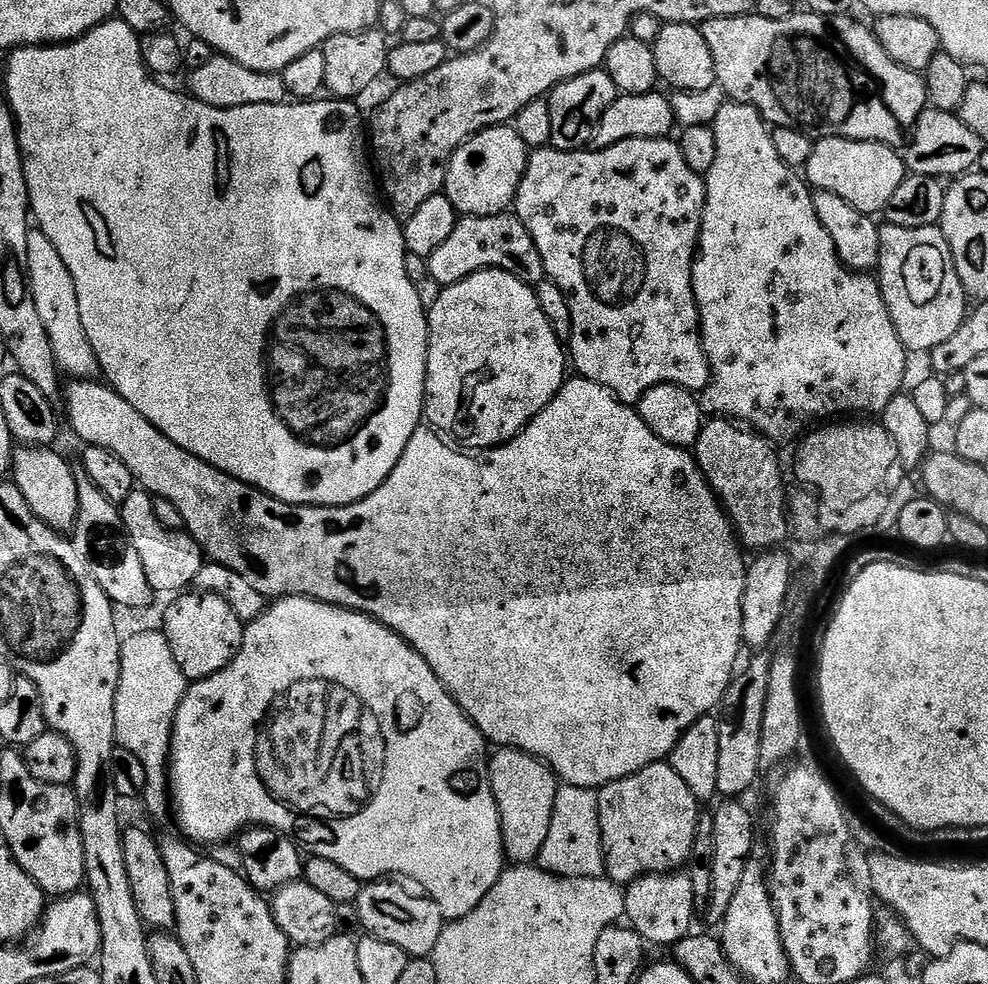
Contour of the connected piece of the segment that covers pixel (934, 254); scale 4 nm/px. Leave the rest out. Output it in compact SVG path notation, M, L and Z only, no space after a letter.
M885 223L880 229L879 272L880 293L888 307L890 318L894 322L898 338L904 343L909 353L931 353L934 346L942 346L942 342L946 342L946 338L951 338L954 330L962 326L962 322L970 311L970 297L964 291L962 282L958 278L952 251L939 227L907 228Z

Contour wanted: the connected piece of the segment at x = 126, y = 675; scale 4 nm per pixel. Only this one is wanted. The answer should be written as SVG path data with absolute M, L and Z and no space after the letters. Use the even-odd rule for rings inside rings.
M163 631L136 632L133 636L123 637L120 646L120 677L114 698L116 742L119 747L130 750L130 754L134 754L134 758L138 758L138 762L142 762L142 767L146 769L146 790L142 805L156 820L164 820L167 816L169 819L170 816L168 756L172 752L174 718L189 683Z

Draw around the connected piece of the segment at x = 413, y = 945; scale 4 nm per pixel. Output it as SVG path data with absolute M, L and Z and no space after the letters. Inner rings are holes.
M388 878L365 883L356 899L354 911L360 915L360 924L367 935L398 946L398 950L410 958L431 957L434 946L438 946L438 934L442 934L446 923L444 915L440 907L427 896L415 896L403 886L405 887L403 883Z

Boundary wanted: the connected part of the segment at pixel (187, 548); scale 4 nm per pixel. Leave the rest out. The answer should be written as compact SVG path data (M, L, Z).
M133 490L130 498L119 505L122 522L126 526L126 534L130 534L130 542L134 542L134 550L138 550L138 558L142 558L142 570L146 574L146 582L150 582L153 593L172 592L180 594L191 589L198 578L198 570L206 562L200 544L187 531L167 528L158 522L158 514L154 514L153 497L143 490Z

